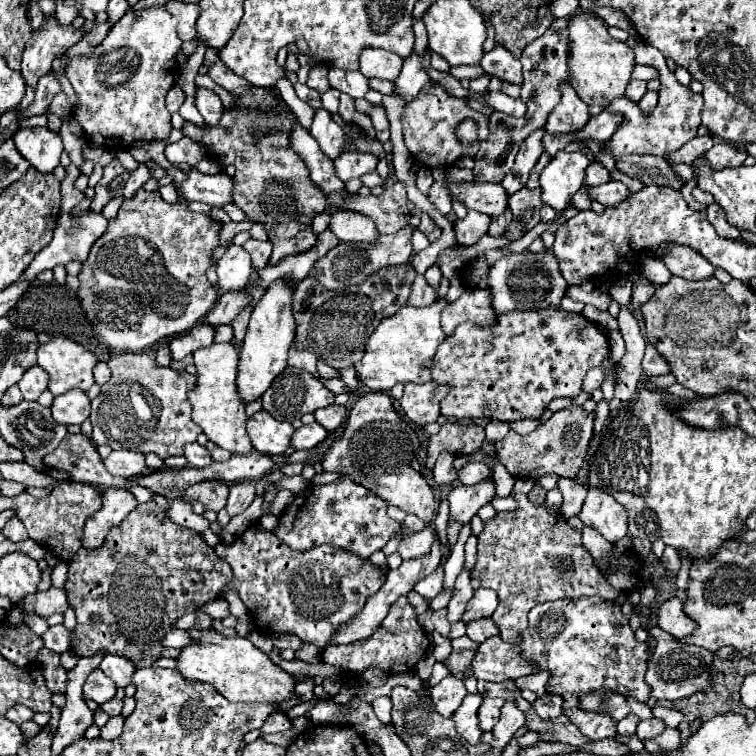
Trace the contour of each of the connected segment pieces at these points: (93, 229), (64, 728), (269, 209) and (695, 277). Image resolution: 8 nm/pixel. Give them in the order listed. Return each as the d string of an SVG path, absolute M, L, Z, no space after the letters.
M85 209L81 215L61 213L59 221L57 221L57 227L55 227L55 233L53 233L53 241L35 255L35 259L25 269L25 277L33 281L41 271L53 269L55 265L65 265L69 261L83 263L87 259L87 253L89 253L91 245L105 233L105 229L107 229L107 219L101 213L91 213L91 209Z
M97 653L93 657L83 657L77 661L77 665L69 671L69 681L67 681L67 705L61 711L61 721L59 721L59 731L53 739L53 755L59 755L65 745L71 741L77 741L83 737L85 729L93 723L93 711L87 707L81 687L83 681L87 679L87 673L99 667L99 661L103 659L103 653Z
M271 93L237 97L237 109L225 111L219 127L197 127L191 121L183 125L183 135L201 143L213 159L237 167L235 185L239 185L239 193L235 193L235 203L251 219L265 221L269 241L275 247L269 265L313 249L317 235L311 231L311 219L315 211L325 209L323 193L309 181L303 161L299 161L299 155L287 145L287 133L291 133L291 121L287 121L283 105L279 105Z
M665 243L665 253L663 253L663 263L667 269L683 279L691 281L701 281L707 277L713 277L713 265L695 249L687 245L675 245L675 243Z

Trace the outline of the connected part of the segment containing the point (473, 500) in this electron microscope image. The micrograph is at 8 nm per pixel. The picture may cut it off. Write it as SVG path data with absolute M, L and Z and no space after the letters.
M493 479L489 481L481 481L479 485L473 487L453 487L451 493L447 495L449 501L449 521L457 521L457 523L469 523L471 517L477 513L479 507L487 505L497 493L497 485Z

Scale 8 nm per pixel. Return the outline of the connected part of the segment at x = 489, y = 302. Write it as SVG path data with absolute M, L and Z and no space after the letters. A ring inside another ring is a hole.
M465 289L465 293L447 305L441 313L441 325L447 335L459 323L473 323L473 325L495 325L499 315L493 307L493 295L489 289Z

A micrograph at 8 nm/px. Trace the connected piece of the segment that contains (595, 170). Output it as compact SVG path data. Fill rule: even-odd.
M595 161L587 167L587 177L585 177L587 185L603 185L603 183L609 183L609 181L611 181L611 173L601 163Z

